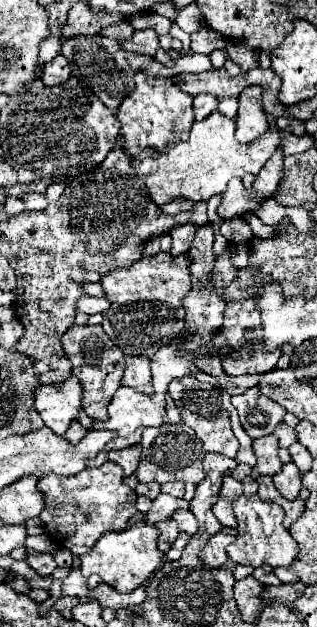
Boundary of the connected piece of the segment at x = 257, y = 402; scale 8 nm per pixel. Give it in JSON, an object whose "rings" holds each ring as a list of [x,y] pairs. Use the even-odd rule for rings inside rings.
{"rings":[[[256,387],[248,389],[246,393],[242,393],[238,397],[232,397],[232,405],[236,407],[236,411],[240,415],[244,431],[252,439],[270,435],[286,413],[284,409],[280,409],[278,403],[264,397]],[[254,421],[264,421],[264,423],[254,423]]]}

